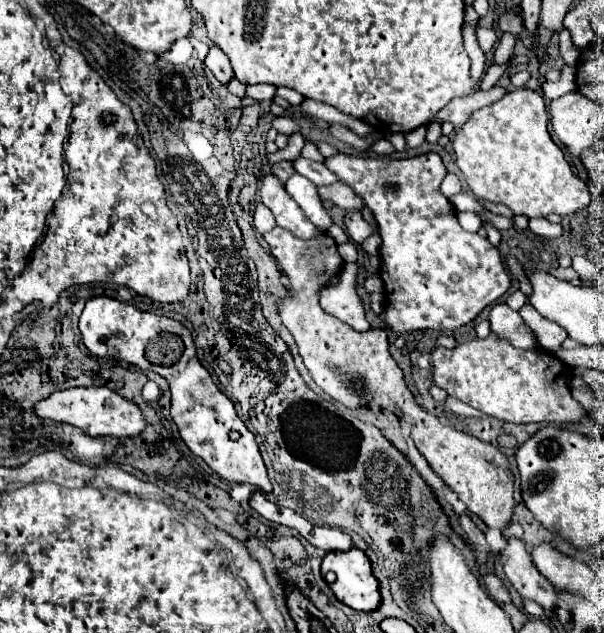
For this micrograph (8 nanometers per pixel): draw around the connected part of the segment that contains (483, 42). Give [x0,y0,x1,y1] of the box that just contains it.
[477,26,497,52]

